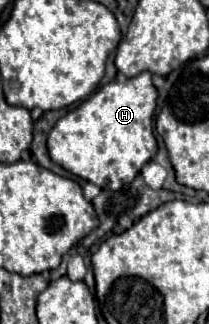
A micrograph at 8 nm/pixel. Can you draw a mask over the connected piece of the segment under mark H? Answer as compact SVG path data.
M141 72L123 82L109 82L53 126L47 138L49 156L65 170L99 188L119 190L131 184L141 166L157 154L153 136L155 106L157 88L151 82L151 72Z

